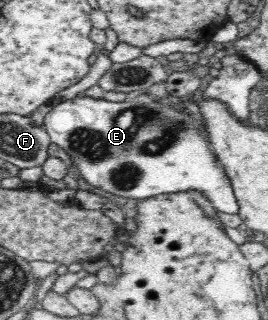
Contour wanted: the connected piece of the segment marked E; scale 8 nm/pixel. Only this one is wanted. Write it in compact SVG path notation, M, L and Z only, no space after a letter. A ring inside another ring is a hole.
M76 95L74 98L65 101L56 101L53 105L53 109L45 116L43 121L43 126L48 132L51 143L56 143L58 147L64 149L68 154L70 162L72 163L74 169L78 169L80 178L84 179L88 185L92 187L97 187L110 195L116 195L116 197L125 197L126 199L144 199L146 197L154 197L154 195L162 193L178 193L178 191L190 191L190 189L196 189L206 195L210 203L218 211L222 213L239 213L239 205L237 199L235 198L234 192L232 191L232 186L230 186L230 179L224 174L224 170L220 165L216 154L212 152L209 148L209 139L206 130L204 130L204 122L202 122L201 116L198 114L186 115L186 113L181 113L177 107L168 106L168 104L162 104L160 102L154 102L150 99L148 95L146 96L136 96L133 99L126 99L120 102L112 102L102 98L93 98L90 96L79 96Z

